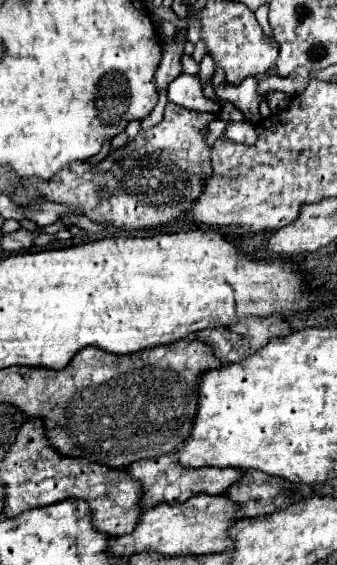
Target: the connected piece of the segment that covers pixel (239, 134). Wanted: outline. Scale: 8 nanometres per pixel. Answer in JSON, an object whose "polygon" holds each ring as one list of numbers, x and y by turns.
{"polygon":[[228,123,222,139,230,139,230,141,236,141,236,143,254,143,256,131,250,123]]}

